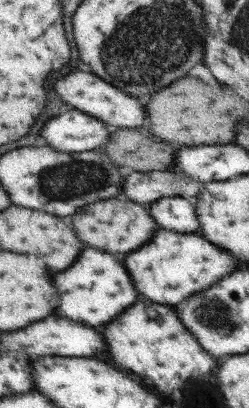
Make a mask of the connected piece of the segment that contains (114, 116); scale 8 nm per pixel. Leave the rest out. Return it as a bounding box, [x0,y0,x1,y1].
[54,72,146,129]

